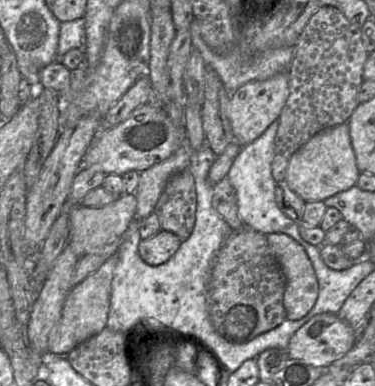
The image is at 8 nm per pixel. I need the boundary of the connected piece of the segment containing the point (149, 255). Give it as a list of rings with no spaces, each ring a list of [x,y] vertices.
[[[160,230],[156,235],[140,240],[138,253],[146,264],[157,266],[172,257],[181,243],[182,241],[172,232]]]

